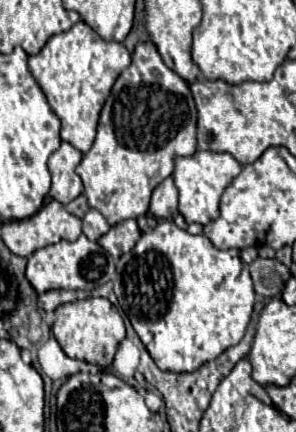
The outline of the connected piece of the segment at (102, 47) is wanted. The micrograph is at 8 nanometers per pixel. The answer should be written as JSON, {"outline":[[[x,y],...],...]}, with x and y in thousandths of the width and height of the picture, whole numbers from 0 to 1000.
{"outline":[[[287,49],[233,72],[179,81],[159,104],[98,132],[98,164],[139,197],[172,252],[206,275],[206,322],[294,354],[321,326],[321,299],[341,248],[375,215],[382,192],[422,155],[443,150],[443,123],[402,95],[355,95]]]}

